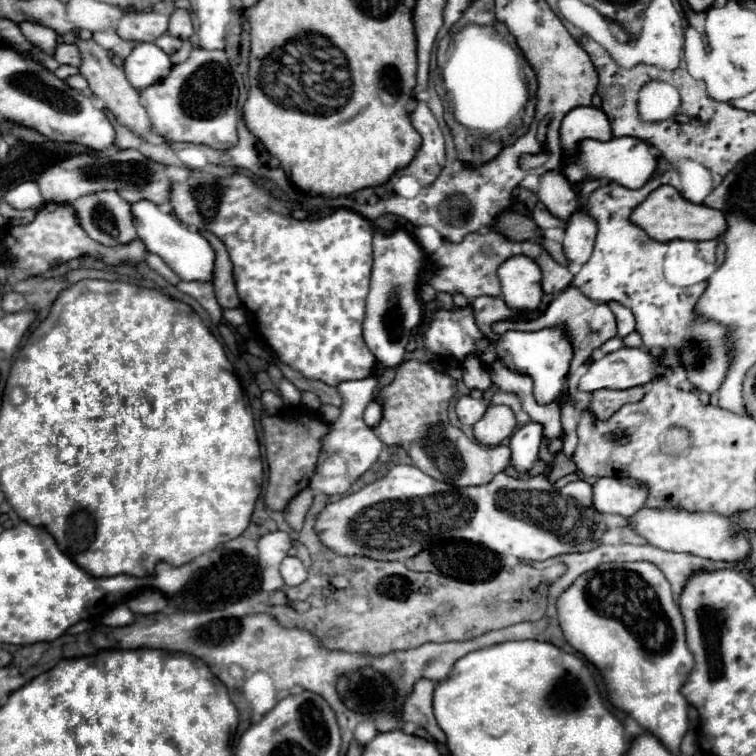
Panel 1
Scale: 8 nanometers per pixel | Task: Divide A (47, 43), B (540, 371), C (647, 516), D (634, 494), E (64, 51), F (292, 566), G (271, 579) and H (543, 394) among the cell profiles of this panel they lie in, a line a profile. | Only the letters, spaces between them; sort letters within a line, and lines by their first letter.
A
B H
C
D
E
F
G

